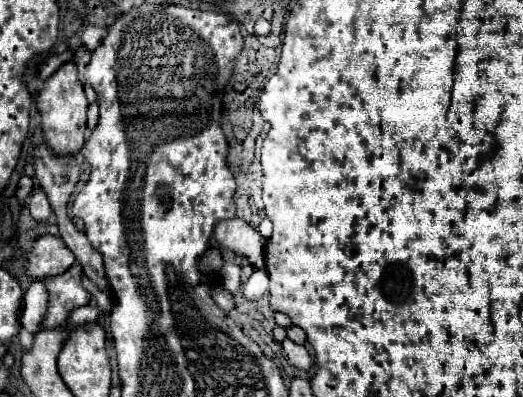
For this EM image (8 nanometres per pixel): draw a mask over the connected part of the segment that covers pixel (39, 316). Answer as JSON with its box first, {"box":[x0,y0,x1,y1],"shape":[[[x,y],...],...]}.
{"box":[21,280,47,335],"shape":[[[37,280],[25,291],[25,307],[23,307],[21,325],[35,335],[43,327],[45,313],[47,313],[47,287],[41,280]]]}

